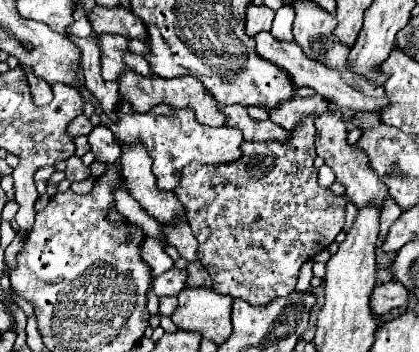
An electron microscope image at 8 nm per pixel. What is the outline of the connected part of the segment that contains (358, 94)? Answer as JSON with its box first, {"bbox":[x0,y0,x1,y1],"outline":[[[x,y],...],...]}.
{"bbox":[255,32,389,114],"outline":[[[269,32],[257,34],[255,42],[257,42],[255,54],[259,58],[265,58],[265,60],[273,62],[283,72],[287,72],[295,86],[311,86],[317,94],[335,102],[339,108],[351,108],[351,110],[357,110],[357,112],[377,112],[377,114],[381,114],[381,110],[387,108],[387,104],[389,104],[389,98],[387,98],[383,88],[369,86],[369,82],[365,82],[365,78],[361,78],[359,74],[353,74],[349,70],[331,70],[325,64],[307,58],[295,42],[277,42]]]}

